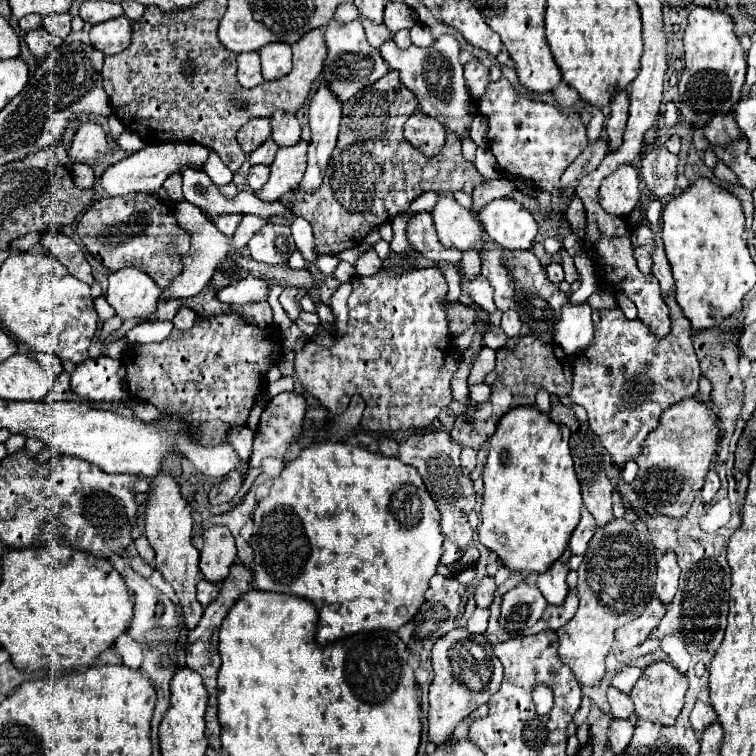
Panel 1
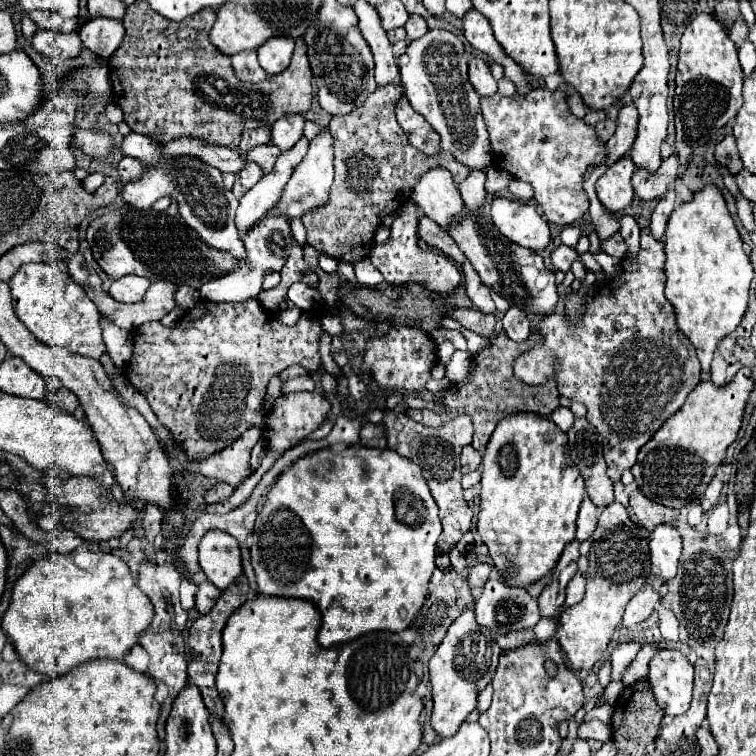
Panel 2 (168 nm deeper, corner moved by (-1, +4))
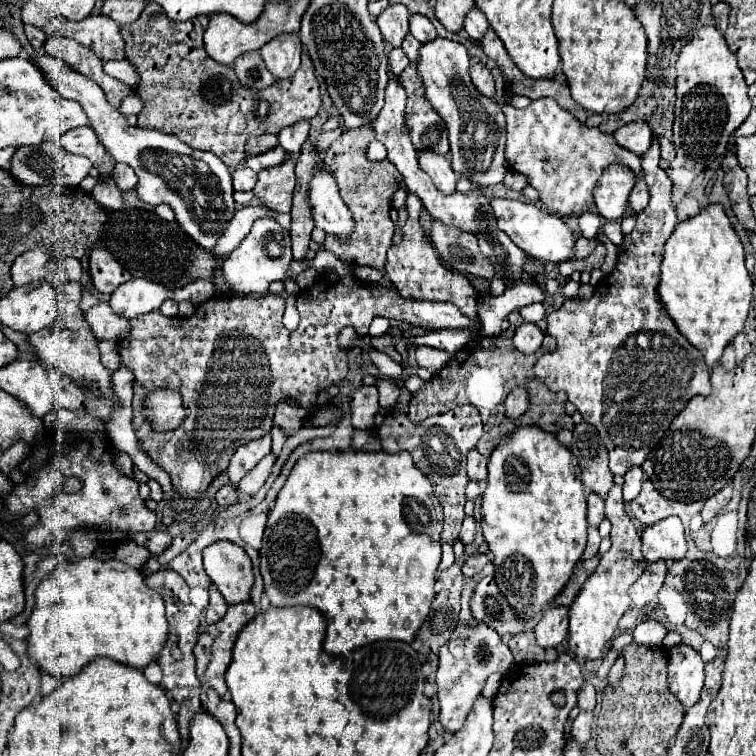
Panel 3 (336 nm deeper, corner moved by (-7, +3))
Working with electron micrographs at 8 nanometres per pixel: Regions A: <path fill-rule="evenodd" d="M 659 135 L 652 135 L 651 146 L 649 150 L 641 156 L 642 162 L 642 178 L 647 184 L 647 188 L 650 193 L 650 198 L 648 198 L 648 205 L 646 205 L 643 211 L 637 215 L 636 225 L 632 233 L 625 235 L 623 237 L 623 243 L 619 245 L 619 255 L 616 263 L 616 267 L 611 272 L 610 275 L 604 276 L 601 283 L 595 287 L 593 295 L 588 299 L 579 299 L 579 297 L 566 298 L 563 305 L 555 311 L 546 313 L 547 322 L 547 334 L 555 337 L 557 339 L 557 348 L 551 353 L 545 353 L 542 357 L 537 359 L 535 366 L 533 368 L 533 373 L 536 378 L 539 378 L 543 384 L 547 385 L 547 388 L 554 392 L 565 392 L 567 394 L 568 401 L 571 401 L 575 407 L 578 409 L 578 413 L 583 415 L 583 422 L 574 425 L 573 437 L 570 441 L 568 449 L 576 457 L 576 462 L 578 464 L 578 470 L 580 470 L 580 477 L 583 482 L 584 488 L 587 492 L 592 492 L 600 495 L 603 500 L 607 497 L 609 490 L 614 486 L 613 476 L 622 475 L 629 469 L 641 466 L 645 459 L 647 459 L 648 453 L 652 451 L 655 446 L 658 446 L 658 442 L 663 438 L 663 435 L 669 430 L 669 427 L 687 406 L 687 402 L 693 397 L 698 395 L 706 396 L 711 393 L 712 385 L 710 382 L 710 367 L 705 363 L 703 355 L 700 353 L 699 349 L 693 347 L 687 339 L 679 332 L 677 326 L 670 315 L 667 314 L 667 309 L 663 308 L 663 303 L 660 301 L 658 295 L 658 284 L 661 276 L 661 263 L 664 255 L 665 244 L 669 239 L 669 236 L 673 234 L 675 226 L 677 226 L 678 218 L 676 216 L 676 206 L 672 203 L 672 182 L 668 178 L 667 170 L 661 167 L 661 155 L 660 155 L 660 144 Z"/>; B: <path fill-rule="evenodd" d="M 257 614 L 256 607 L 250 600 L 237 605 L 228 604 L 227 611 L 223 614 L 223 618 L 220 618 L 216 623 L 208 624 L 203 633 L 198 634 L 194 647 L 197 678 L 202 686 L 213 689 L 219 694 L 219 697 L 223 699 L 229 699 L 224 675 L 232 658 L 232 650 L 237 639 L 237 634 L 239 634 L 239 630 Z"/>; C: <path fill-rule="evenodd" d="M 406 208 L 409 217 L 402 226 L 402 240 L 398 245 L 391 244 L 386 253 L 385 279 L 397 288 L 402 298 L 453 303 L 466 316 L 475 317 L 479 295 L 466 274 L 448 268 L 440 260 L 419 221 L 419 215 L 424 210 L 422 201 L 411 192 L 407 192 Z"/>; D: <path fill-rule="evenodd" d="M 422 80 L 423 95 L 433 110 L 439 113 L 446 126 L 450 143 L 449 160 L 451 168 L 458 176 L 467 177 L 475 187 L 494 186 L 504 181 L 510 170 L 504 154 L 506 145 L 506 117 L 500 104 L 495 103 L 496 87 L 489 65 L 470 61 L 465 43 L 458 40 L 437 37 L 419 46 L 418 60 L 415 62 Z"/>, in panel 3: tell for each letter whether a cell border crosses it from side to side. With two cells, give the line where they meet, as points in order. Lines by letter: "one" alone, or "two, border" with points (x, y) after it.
A: two, border (584, 421), (589, 422), (600, 436), (607, 451), (608, 469), (613, 475)
B: one
C: one
D: two, border (471, 63), (468, 67), (468, 72), (472, 84), (482, 94), (493, 100)

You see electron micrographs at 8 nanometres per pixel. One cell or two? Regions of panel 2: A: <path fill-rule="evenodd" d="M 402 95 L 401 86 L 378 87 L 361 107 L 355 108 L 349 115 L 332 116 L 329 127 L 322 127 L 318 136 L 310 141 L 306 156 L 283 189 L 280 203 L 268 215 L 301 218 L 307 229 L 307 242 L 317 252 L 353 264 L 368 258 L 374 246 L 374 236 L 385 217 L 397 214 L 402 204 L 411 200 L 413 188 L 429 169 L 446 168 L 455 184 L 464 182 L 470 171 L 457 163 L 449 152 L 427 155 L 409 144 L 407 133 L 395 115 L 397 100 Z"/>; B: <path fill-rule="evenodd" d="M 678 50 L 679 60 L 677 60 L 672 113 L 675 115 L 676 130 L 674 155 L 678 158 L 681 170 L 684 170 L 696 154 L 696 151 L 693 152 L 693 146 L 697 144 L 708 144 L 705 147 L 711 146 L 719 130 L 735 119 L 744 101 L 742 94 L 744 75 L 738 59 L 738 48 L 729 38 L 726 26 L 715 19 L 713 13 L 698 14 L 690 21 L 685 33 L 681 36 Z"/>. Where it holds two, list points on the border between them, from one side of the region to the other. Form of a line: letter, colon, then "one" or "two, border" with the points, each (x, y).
A: two, border (328, 127), (333, 151), (333, 179), (328, 201), (301, 218)
B: one

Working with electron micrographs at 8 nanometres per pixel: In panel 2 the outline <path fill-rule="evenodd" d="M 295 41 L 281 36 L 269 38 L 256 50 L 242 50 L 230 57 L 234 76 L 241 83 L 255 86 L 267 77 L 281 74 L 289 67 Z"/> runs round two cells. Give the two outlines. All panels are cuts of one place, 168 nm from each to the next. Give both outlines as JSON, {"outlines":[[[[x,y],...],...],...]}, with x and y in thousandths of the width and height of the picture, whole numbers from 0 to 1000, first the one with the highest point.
{"outlines":[[[[372,48],[356,50],[345,62],[339,65],[343,86],[354,102],[372,98],[382,89],[390,62],[390,54]]],[[[320,66],[304,75],[307,82],[310,101],[319,110],[329,114],[337,114],[353,104],[354,98],[343,86],[339,66]]]]}

